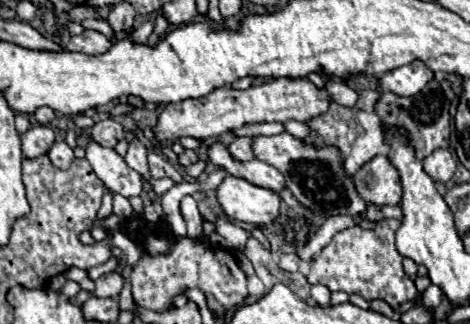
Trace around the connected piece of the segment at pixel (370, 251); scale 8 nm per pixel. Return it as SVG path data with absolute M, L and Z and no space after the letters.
M396 219L376 221L374 229L362 229L352 225L344 231L338 231L332 241L322 249L322 253L310 263L308 281L322 283L330 291L346 291L348 295L362 295L366 301L384 299L390 307L396 307L404 301L418 297L414 281L404 273L402 255L396 251L394 235L400 227Z

